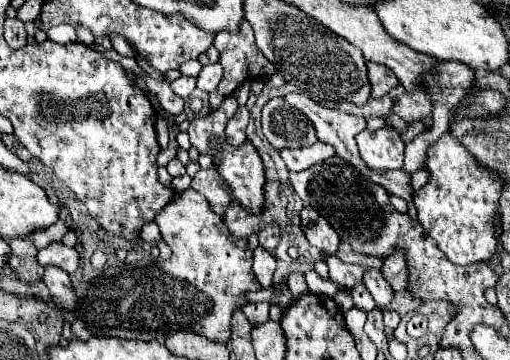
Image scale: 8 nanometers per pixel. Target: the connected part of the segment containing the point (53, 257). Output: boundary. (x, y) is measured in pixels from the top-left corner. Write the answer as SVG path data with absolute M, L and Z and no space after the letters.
M58 241L50 243L44 249L40 249L36 259L38 259L38 263L42 267L50 267L50 265L52 267L60 267L60 269L64 269L70 275L78 269L78 253L76 253L76 249L66 247L62 243L58 243Z

